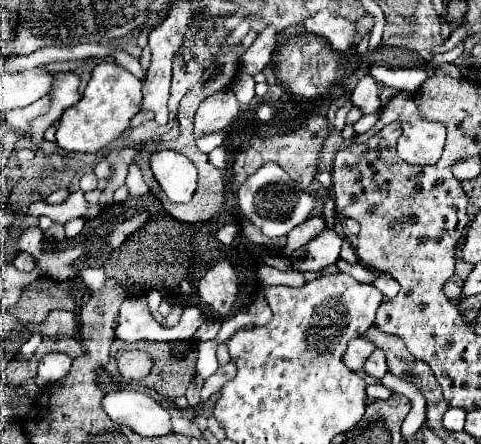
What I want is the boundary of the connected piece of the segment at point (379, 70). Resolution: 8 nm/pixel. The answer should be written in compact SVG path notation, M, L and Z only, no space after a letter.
M371 65L369 73L377 83L381 83L381 87L403 89L407 93L415 93L415 89L419 89L423 81L429 77L425 65L413 69L387 69L383 65Z

